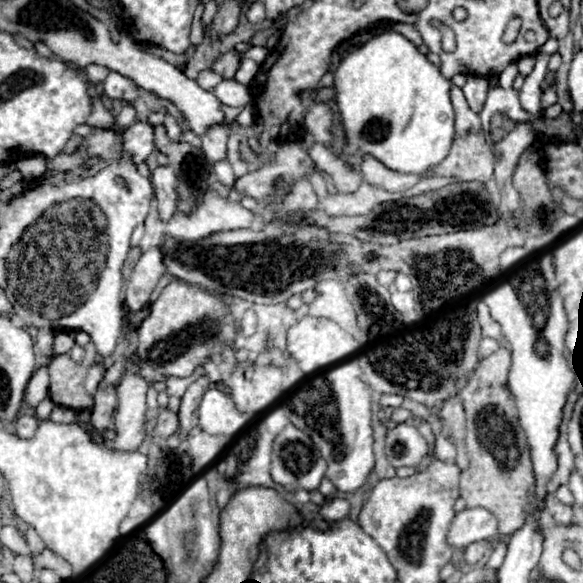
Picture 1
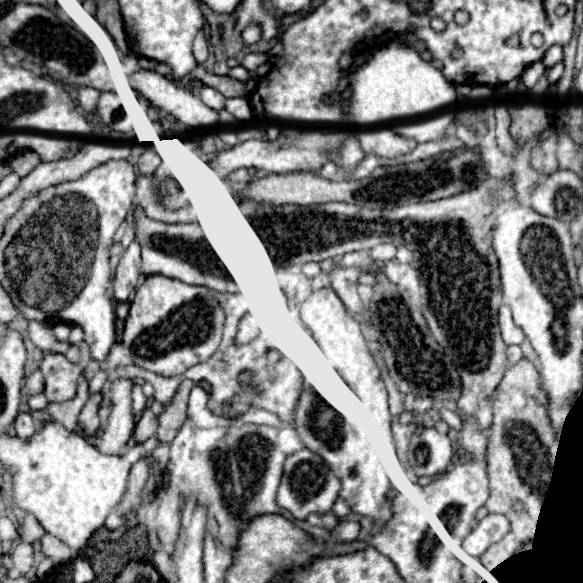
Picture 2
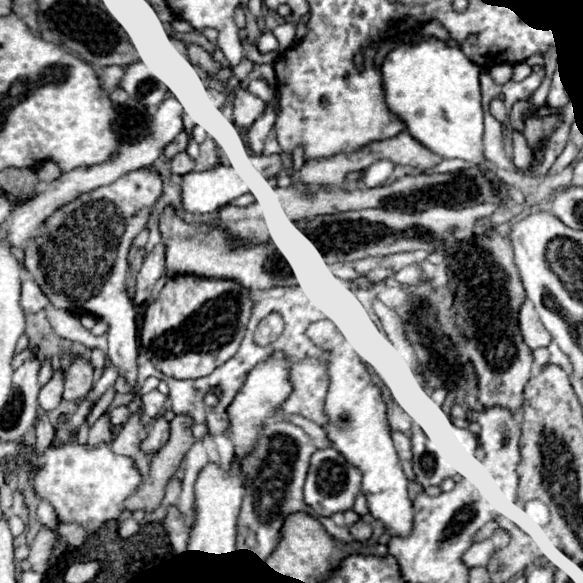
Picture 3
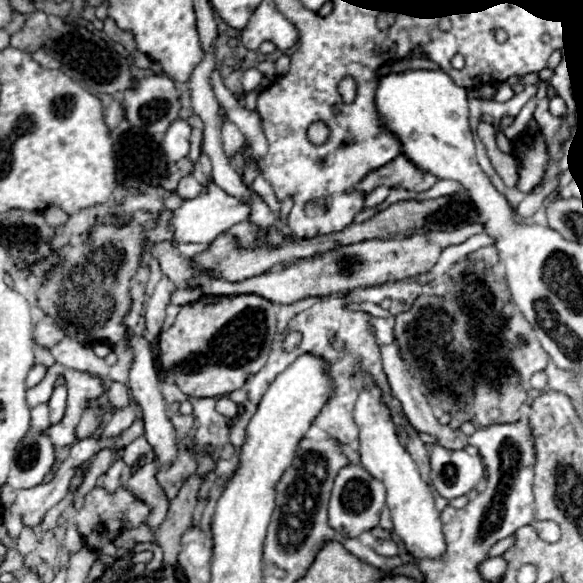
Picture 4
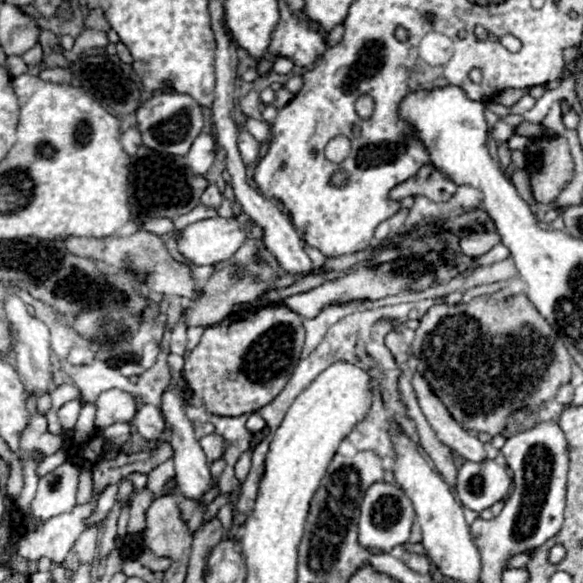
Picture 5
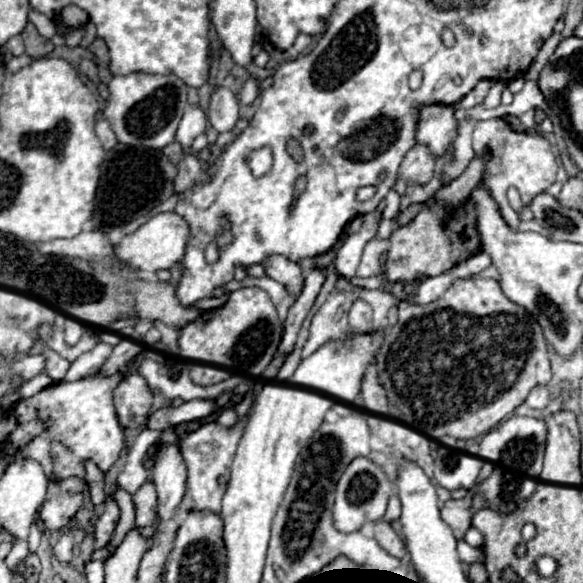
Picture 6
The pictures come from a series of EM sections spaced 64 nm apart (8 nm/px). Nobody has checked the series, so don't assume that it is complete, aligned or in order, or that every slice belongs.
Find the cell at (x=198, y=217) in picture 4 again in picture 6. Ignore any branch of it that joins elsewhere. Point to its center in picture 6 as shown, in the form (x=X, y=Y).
(x=163, y=240)

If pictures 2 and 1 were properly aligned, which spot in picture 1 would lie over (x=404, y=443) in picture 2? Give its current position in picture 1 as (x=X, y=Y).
(x=380, y=436)

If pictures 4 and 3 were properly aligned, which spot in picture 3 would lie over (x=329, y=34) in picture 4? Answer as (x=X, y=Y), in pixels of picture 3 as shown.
(x=343, y=7)

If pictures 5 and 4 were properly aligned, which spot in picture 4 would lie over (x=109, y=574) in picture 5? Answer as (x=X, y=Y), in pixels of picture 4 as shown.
(x=79, y=552)

